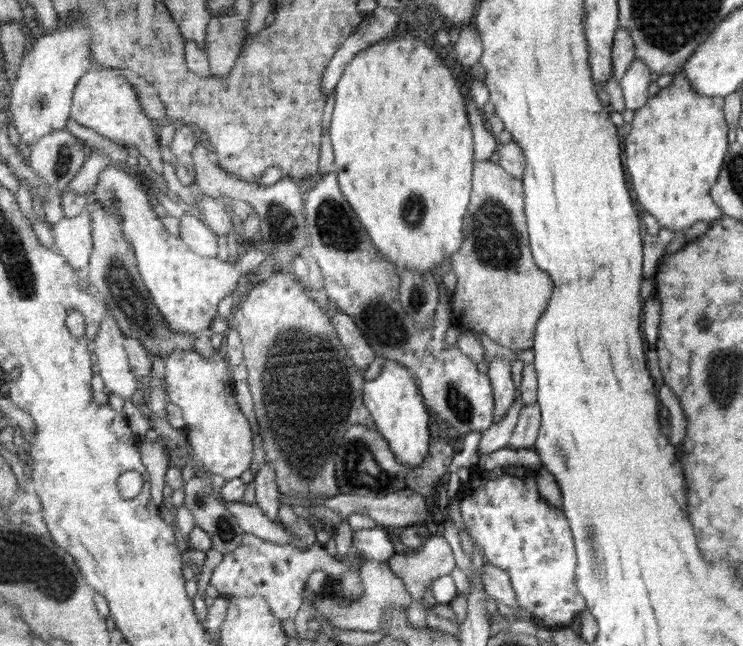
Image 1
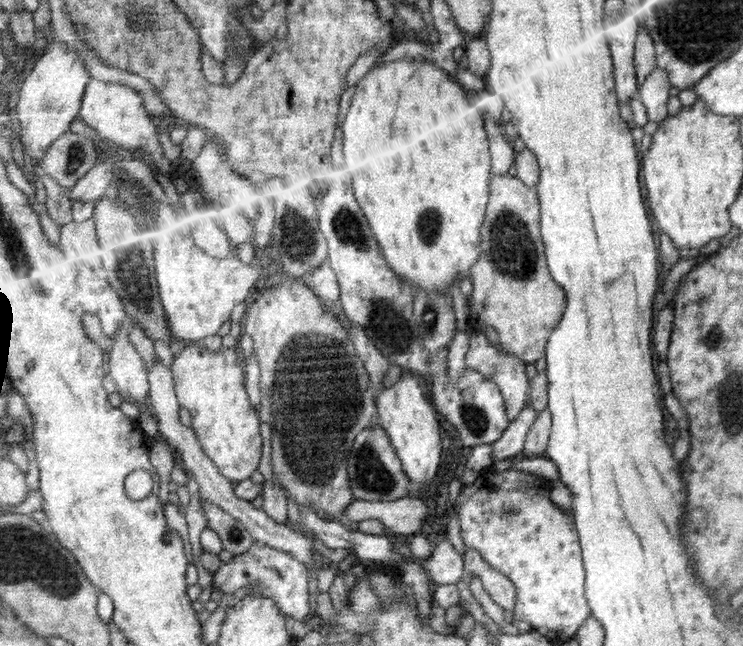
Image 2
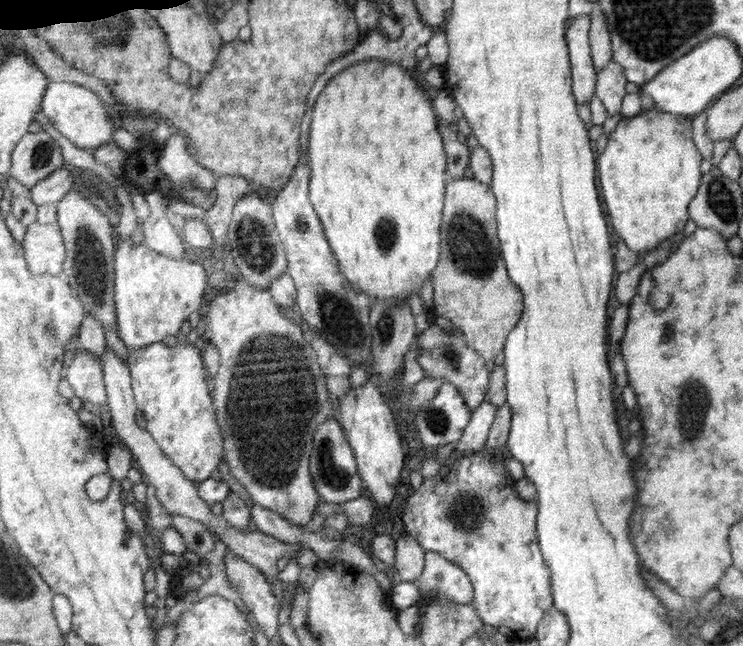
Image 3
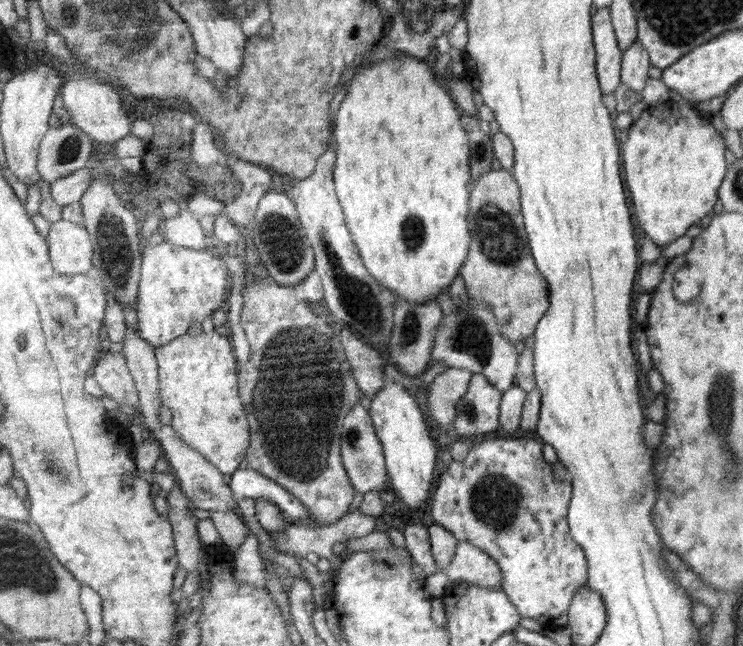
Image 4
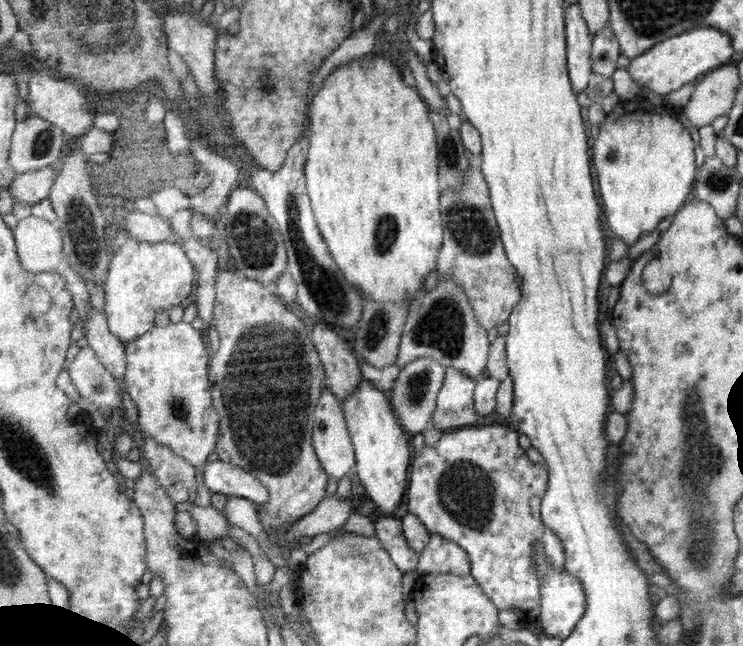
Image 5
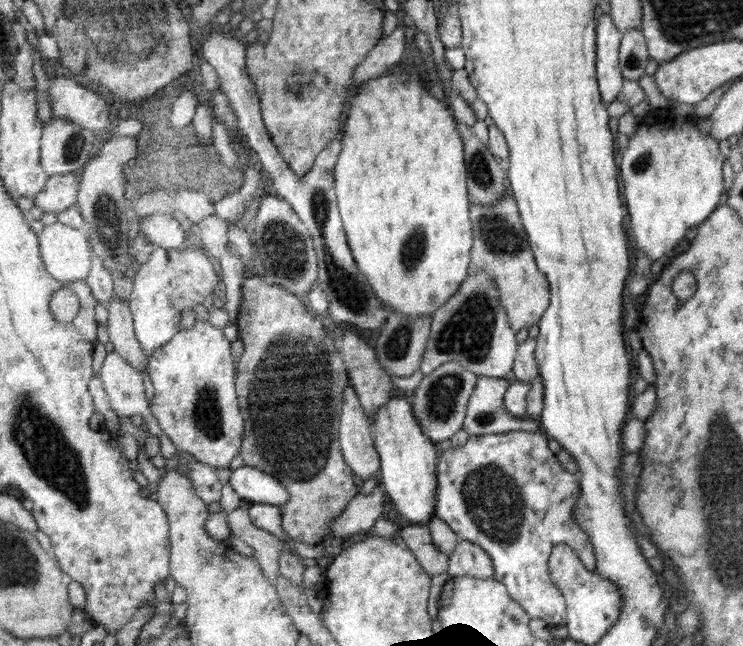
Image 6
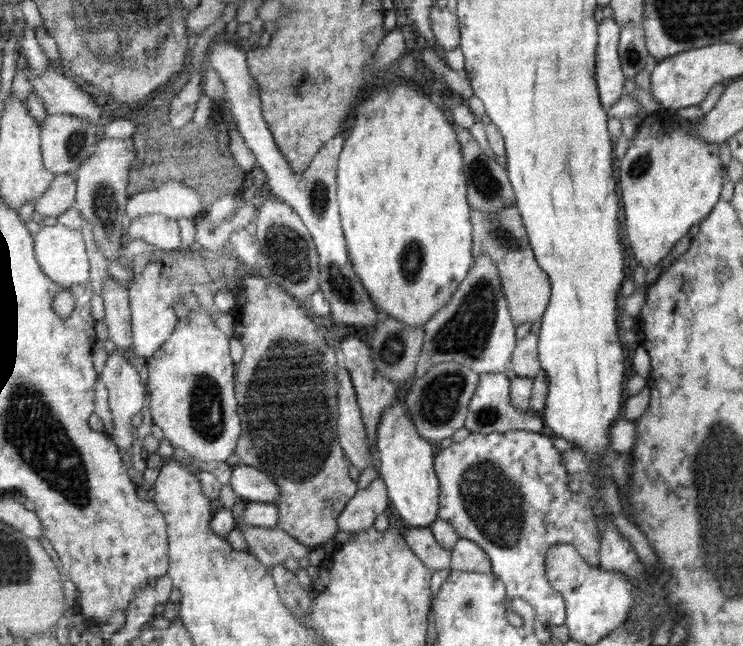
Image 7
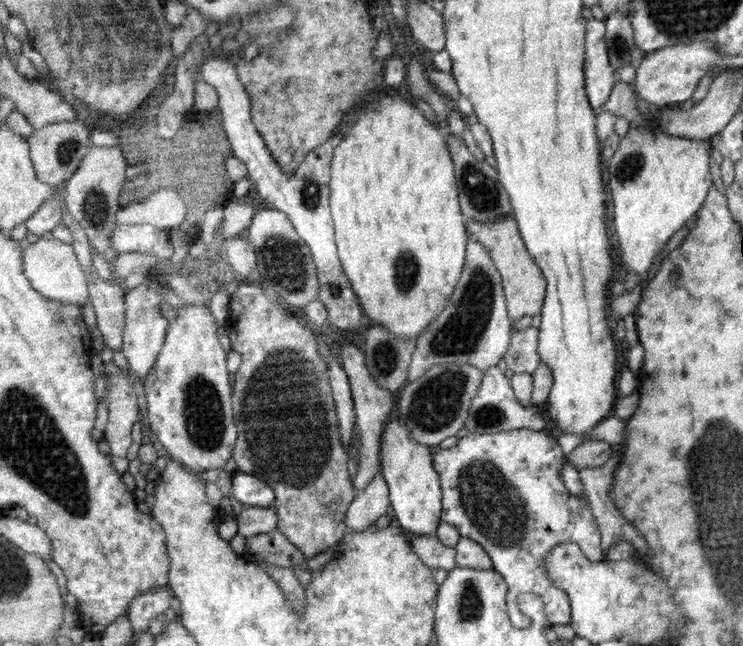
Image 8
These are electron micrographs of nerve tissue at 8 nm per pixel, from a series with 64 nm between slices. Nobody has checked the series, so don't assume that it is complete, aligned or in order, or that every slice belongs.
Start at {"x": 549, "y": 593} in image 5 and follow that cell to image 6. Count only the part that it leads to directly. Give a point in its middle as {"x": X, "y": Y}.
{"x": 593, "y": 606}

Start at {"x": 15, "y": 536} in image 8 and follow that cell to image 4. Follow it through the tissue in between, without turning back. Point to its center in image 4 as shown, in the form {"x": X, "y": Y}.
{"x": 0, "y": 499}

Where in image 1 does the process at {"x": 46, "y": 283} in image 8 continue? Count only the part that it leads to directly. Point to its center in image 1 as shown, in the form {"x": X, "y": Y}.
{"x": 73, "y": 239}

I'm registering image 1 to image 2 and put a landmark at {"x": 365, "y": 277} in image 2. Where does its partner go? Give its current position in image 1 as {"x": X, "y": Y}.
{"x": 350, "y": 270}

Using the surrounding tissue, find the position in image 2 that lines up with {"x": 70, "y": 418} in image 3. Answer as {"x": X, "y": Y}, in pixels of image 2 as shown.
{"x": 110, "y": 414}

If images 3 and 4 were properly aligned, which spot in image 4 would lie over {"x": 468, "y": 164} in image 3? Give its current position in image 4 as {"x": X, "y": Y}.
{"x": 493, "y": 153}

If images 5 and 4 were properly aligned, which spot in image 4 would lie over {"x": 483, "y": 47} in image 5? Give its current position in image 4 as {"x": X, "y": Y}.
{"x": 513, "y": 54}

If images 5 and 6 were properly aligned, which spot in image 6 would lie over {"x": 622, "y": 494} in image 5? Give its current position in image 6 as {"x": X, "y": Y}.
{"x": 650, "y": 502}

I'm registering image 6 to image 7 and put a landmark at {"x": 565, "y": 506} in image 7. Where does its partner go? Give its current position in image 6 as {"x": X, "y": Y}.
{"x": 565, "y": 506}

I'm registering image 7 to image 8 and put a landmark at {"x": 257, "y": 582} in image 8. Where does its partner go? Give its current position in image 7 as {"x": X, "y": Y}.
{"x": 253, "y": 574}

